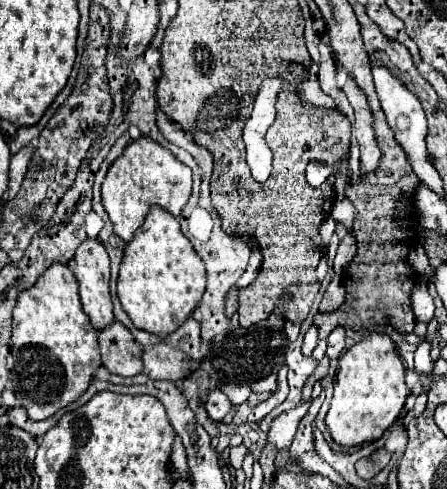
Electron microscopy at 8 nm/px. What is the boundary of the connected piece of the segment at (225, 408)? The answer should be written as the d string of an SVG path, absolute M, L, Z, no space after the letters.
M215 389L215 391L209 393L209 399L207 399L207 413L209 413L209 417L211 417L213 421L217 421L217 423L223 421L231 411L233 411L231 401L229 401L219 389Z

